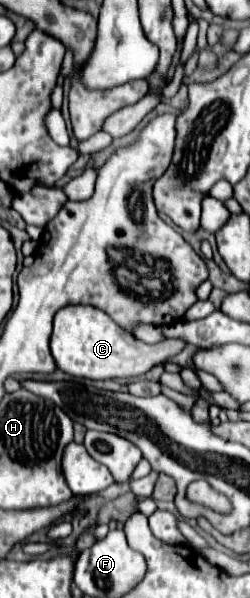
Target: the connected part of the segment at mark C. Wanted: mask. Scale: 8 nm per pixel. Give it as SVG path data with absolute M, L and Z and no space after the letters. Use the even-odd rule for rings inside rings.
M65 306L55 314L51 334L51 354L59 370L71 376L89 380L133 378L149 372L155 364L175 356L185 346L183 340L163 340L159 344L145 344L131 332L117 326L105 312L95 306Z

